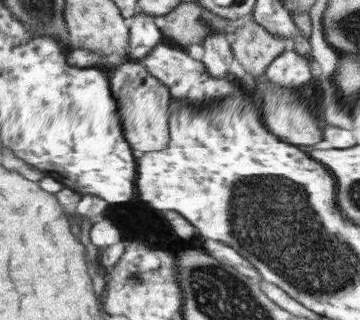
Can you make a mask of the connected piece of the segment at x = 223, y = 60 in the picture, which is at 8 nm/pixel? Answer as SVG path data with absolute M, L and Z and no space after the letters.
M221 30L211 33L201 41L203 54L199 61L211 77L222 79L229 77L229 66L233 62L230 50L230 37Z

